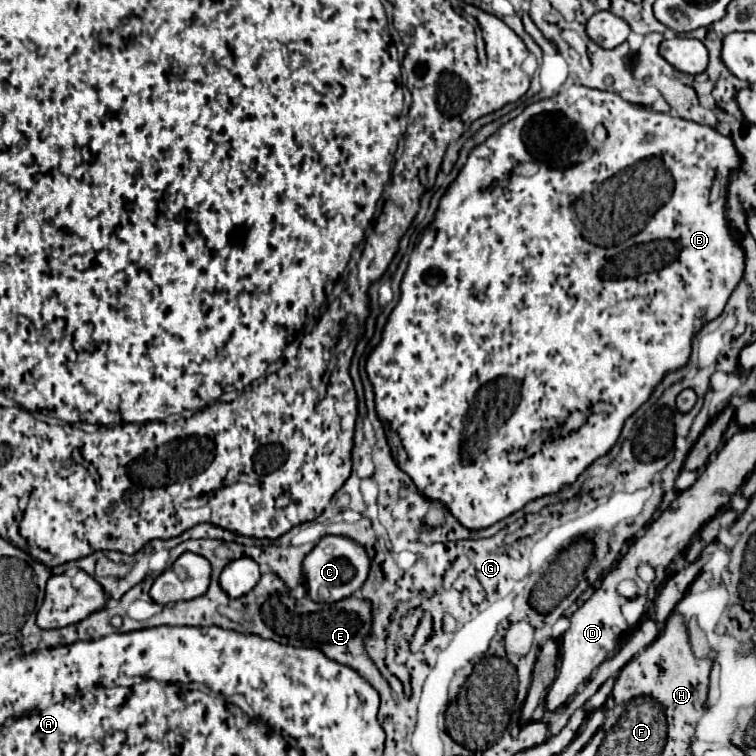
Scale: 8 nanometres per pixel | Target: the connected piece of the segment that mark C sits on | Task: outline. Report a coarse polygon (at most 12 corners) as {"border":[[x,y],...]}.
{"border":[[325,535],[303,561],[309,597],[333,603],[369,575],[363,545]]}

